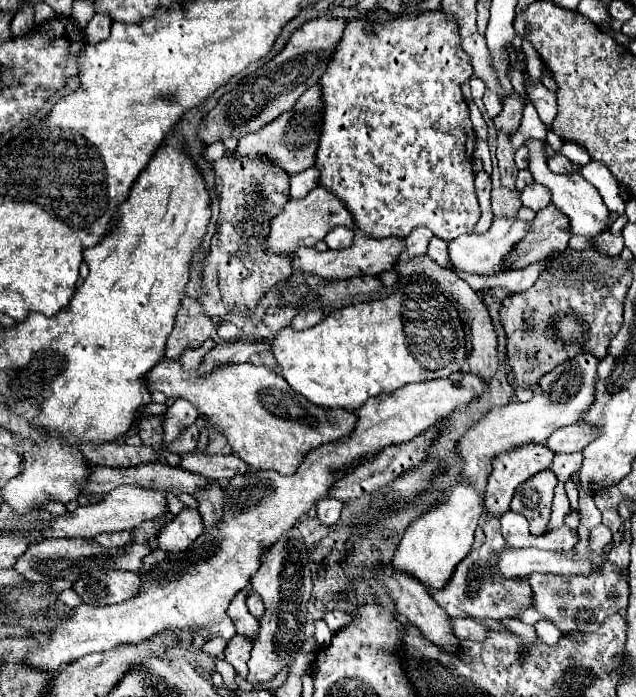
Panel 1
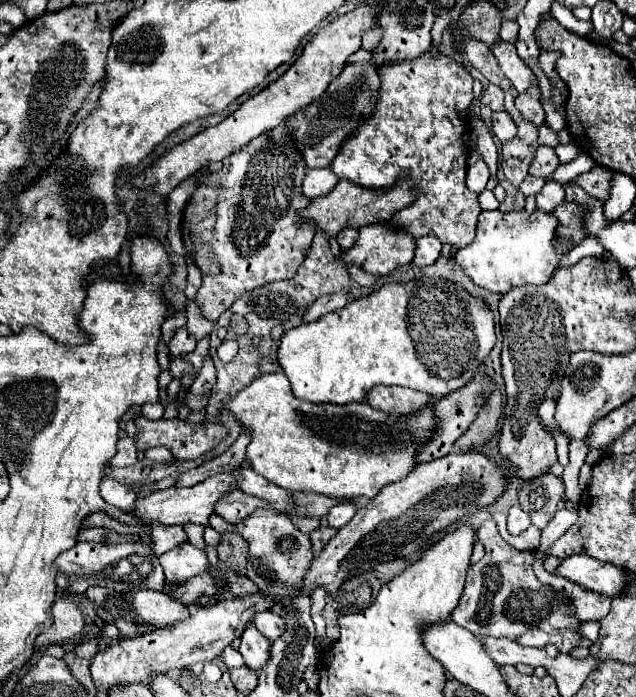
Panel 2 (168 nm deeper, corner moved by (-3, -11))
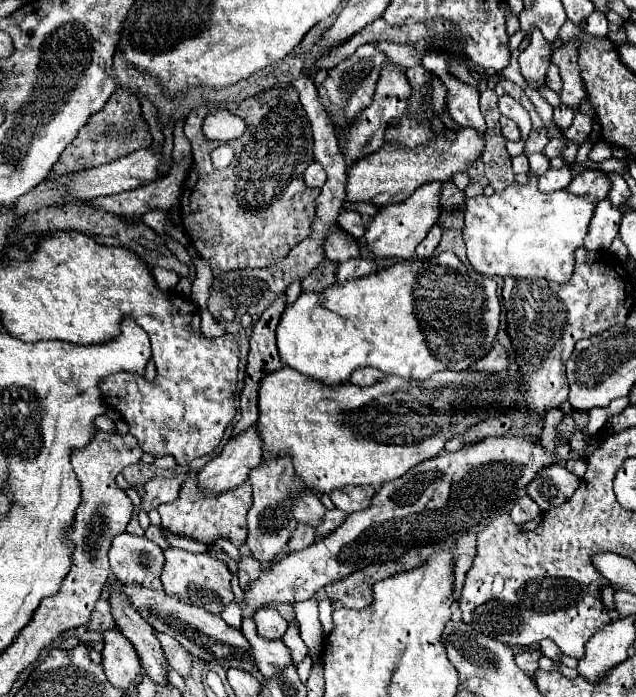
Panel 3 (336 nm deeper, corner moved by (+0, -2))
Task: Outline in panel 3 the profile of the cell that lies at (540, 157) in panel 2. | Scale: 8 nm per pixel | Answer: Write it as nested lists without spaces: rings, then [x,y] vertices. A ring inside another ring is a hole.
[[[553,138],[553,140],[545,146],[543,154],[549,156],[549,158],[555,158],[555,156],[561,156],[561,152],[563,152],[565,148],[567,148],[567,142],[565,142],[563,138]]]

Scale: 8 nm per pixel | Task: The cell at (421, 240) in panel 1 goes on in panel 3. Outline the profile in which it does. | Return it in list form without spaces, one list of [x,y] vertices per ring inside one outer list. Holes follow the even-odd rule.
[[[435,224],[435,226],[429,230],[429,234],[425,236],[425,240],[417,246],[417,258],[427,258],[427,256],[431,256],[431,254],[435,252],[439,240],[441,240],[441,228]]]

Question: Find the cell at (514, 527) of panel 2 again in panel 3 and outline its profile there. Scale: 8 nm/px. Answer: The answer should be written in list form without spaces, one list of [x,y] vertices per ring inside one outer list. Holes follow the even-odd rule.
[[[521,496],[521,498],[517,498],[515,504],[513,504],[511,518],[513,518],[515,524],[523,524],[523,522],[533,520],[539,512],[541,512],[539,506],[537,506],[529,496]]]

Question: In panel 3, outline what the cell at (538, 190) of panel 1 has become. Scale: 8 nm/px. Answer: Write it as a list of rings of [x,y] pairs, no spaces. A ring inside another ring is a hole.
[[[563,166],[563,168],[549,168],[549,170],[539,178],[539,190],[541,190],[541,192],[563,190],[563,188],[569,186],[571,180],[573,180],[573,174],[571,174],[569,166]]]

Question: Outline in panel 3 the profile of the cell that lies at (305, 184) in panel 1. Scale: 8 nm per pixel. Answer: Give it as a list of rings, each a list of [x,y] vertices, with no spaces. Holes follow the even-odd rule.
[[[313,162],[307,170],[305,170],[305,184],[311,188],[321,188],[327,180],[327,174],[323,170],[323,166],[319,166],[319,162]]]

